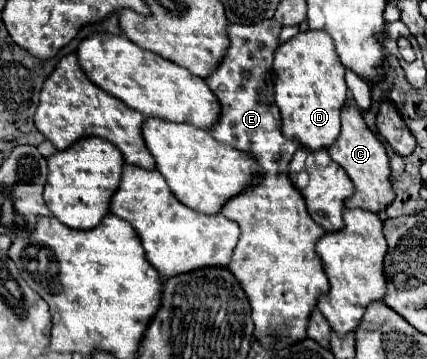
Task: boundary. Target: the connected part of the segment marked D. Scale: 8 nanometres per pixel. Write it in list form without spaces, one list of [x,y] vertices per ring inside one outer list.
[[[306,31],[292,37],[274,53],[276,105],[280,109],[280,127],[288,139],[296,139],[310,151],[328,149],[340,135],[340,109],[346,103],[344,65],[334,49],[330,35]]]

